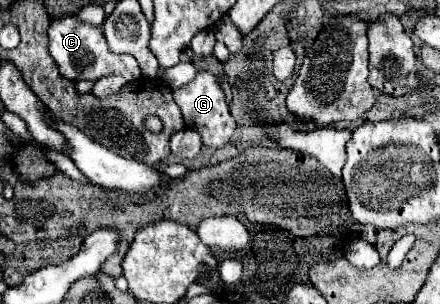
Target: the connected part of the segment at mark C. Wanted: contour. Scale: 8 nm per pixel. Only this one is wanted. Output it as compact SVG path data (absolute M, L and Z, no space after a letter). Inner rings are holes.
M61 16L51 20L47 34L49 34L49 54L55 58L59 72L69 80L75 82L99 80L101 76L109 76L109 74L123 74L123 77L131 82L141 77L141 68L137 60L131 58L129 54L113 54L107 48L101 28L97 26L83 24L75 16Z

